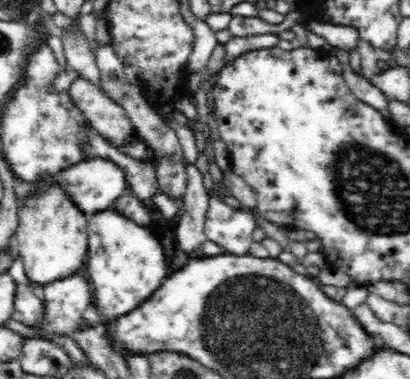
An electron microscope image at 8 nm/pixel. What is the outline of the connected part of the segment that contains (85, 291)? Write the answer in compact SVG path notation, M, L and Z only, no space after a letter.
M80 275L42 285L43 315L32 327L46 334L72 336L78 330L82 313L92 304L92 288Z

